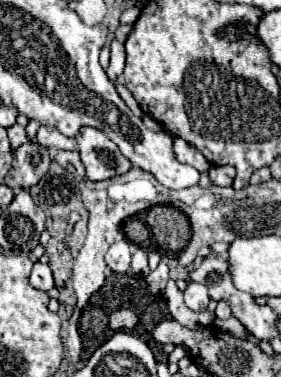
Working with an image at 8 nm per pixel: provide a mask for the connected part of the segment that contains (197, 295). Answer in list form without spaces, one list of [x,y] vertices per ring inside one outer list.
[[[191,282],[183,294],[185,294],[185,304],[191,310],[205,310],[209,304],[209,294],[207,294],[207,288],[203,284]]]

